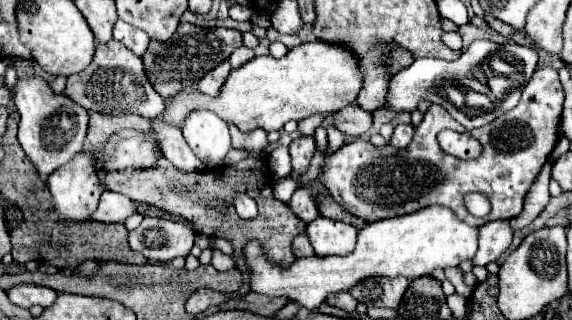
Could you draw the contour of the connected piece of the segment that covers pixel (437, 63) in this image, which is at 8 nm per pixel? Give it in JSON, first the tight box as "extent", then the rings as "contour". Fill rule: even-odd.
{"extent":[388,41,500,129],"contour":[[[474,41],[456,61],[442,61],[442,59],[428,59],[428,57],[420,57],[414,59],[414,63],[402,71],[398,71],[392,81],[390,81],[390,95],[388,95],[388,109],[392,111],[414,111],[420,99],[428,99],[432,103],[440,103],[456,121],[460,121],[466,129],[474,129],[474,127],[482,127],[482,117],[468,117],[464,115],[460,109],[456,109],[452,103],[448,103],[448,99],[442,99],[442,85],[446,83],[454,83],[454,85],[462,85],[462,81],[466,77],[472,77],[476,71],[482,69],[482,65],[488,61],[490,55],[494,55],[496,51],[500,51],[500,45],[494,45],[492,41]]]}

